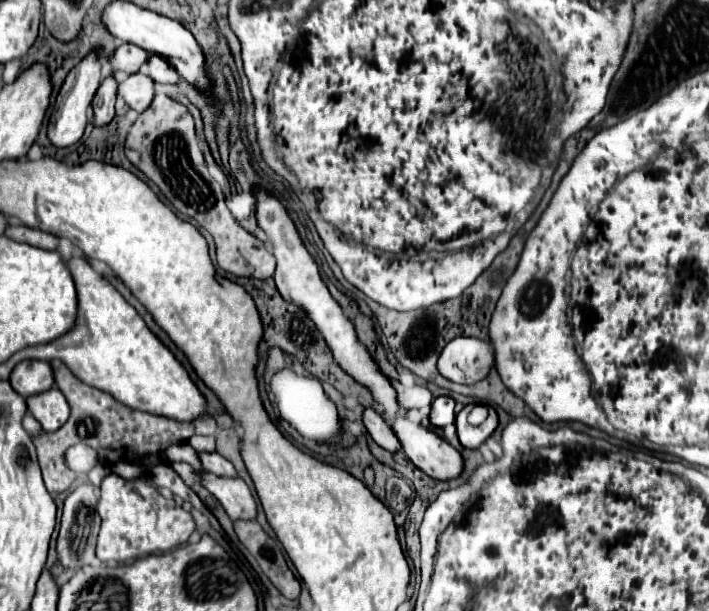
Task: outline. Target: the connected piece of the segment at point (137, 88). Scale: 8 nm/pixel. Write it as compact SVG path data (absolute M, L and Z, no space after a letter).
M143 64L141 68L143 70L137 74L131 74L119 82L117 88L117 96L121 96L125 104L135 112L143 112L153 100L153 80L147 76L147 66Z

